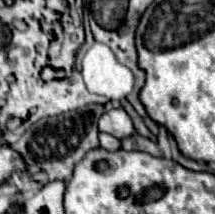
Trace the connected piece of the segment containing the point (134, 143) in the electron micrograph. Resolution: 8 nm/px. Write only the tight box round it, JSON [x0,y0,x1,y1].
[121,134,161,156]

